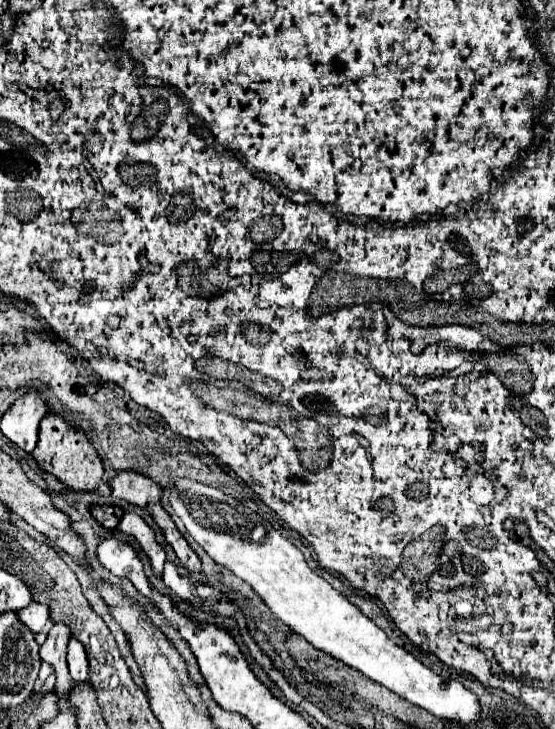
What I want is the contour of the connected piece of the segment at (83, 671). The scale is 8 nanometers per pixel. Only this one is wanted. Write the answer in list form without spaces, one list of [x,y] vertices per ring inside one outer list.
[[[78,640],[68,642],[68,670],[76,684],[82,684],[88,680],[88,658],[84,652],[84,646]]]

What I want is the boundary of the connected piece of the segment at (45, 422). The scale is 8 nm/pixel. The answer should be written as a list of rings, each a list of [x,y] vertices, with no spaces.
[[[48,414],[42,418],[40,430],[38,430],[38,446],[30,456],[44,472],[56,476],[62,484],[66,484],[74,492],[90,492],[90,494],[102,494],[102,496],[110,494],[110,488],[104,482],[102,460],[96,454],[90,440],[86,438],[86,434],[56,414]]]

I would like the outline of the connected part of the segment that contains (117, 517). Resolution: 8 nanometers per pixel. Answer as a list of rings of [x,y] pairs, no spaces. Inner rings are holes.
[[[94,506],[92,508],[92,518],[100,524],[100,526],[104,526],[106,530],[114,530],[118,524],[120,524],[120,520],[122,520],[122,510],[120,508],[114,508],[114,506]]]

